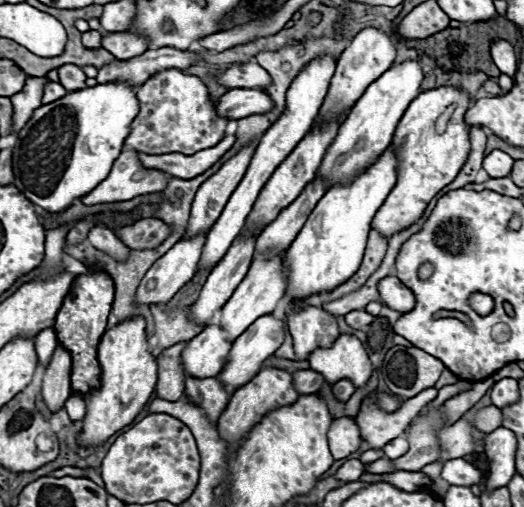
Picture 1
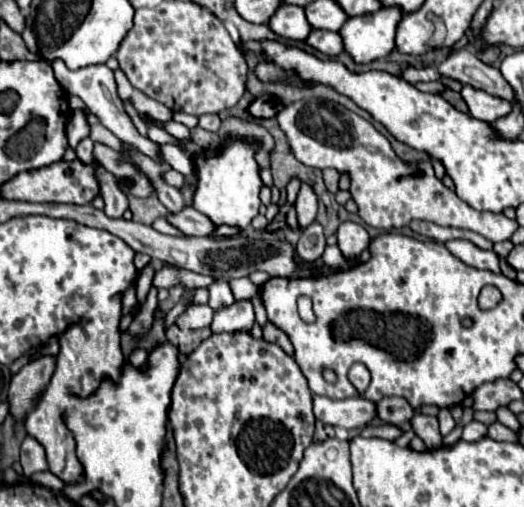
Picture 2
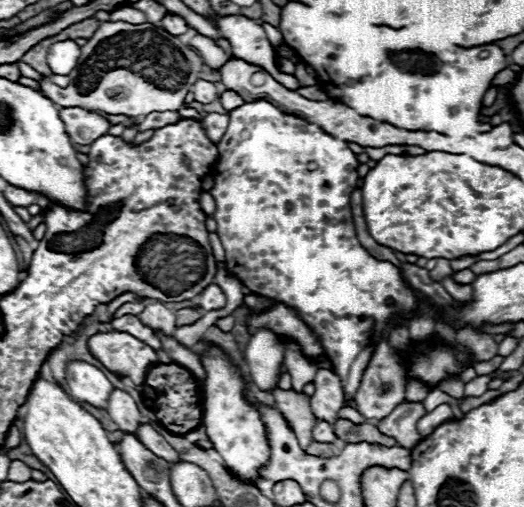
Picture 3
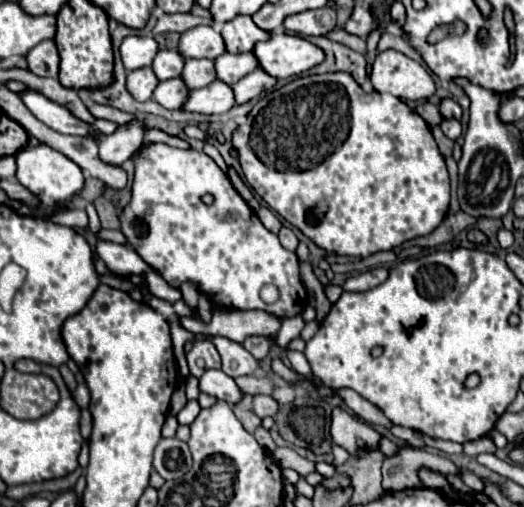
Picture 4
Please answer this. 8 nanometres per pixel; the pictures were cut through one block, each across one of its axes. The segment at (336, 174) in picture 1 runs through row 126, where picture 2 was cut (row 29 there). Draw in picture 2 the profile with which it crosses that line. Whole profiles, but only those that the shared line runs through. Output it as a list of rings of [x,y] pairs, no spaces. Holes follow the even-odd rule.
[[[380,8],[362,18],[348,18],[338,32],[344,42],[344,52],[358,64],[388,56],[394,50],[394,34],[400,18],[400,8]]]

